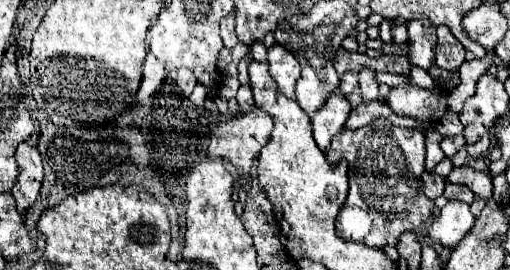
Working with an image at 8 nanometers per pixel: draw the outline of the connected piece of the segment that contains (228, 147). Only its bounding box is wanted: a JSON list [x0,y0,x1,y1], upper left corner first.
[208,109,272,193]

